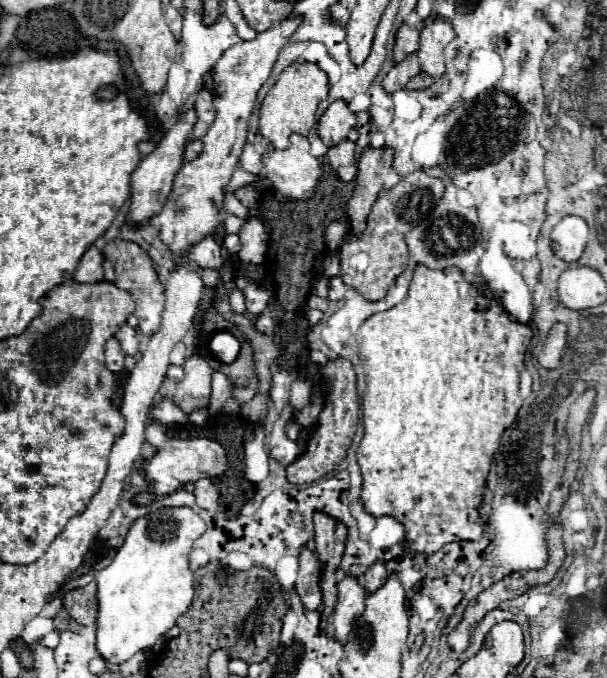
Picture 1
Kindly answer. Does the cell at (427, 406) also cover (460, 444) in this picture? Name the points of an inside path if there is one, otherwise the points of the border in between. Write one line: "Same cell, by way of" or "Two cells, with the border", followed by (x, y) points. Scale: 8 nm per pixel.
Same cell, by way of (442, 421), (462, 434)

